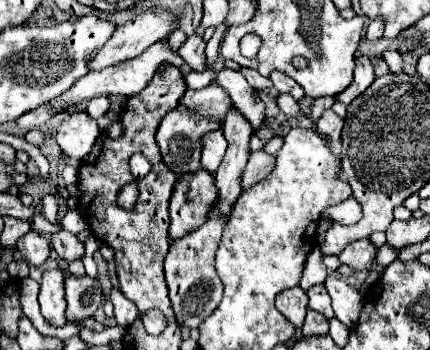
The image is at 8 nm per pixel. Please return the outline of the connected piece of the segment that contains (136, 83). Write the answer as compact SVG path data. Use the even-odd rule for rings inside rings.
M158 42L158 44L152 44L150 48L146 48L140 56L132 58L132 60L126 60L122 64L114 64L110 68L104 68L100 72L88 72L86 76L82 76L78 80L78 84L74 84L74 88L70 88L70 92L62 92L62 96L56 96L56 100L48 102L54 110L62 110L66 106L74 106L74 104L80 104L80 102L88 102L90 98L96 98L96 96L108 96L108 94L124 94L124 96L132 96L132 94L138 94L142 88L146 88L146 84L152 80L154 72L158 70L158 66L162 62L172 62L174 66L180 66L180 56L170 52L168 44L166 42Z

